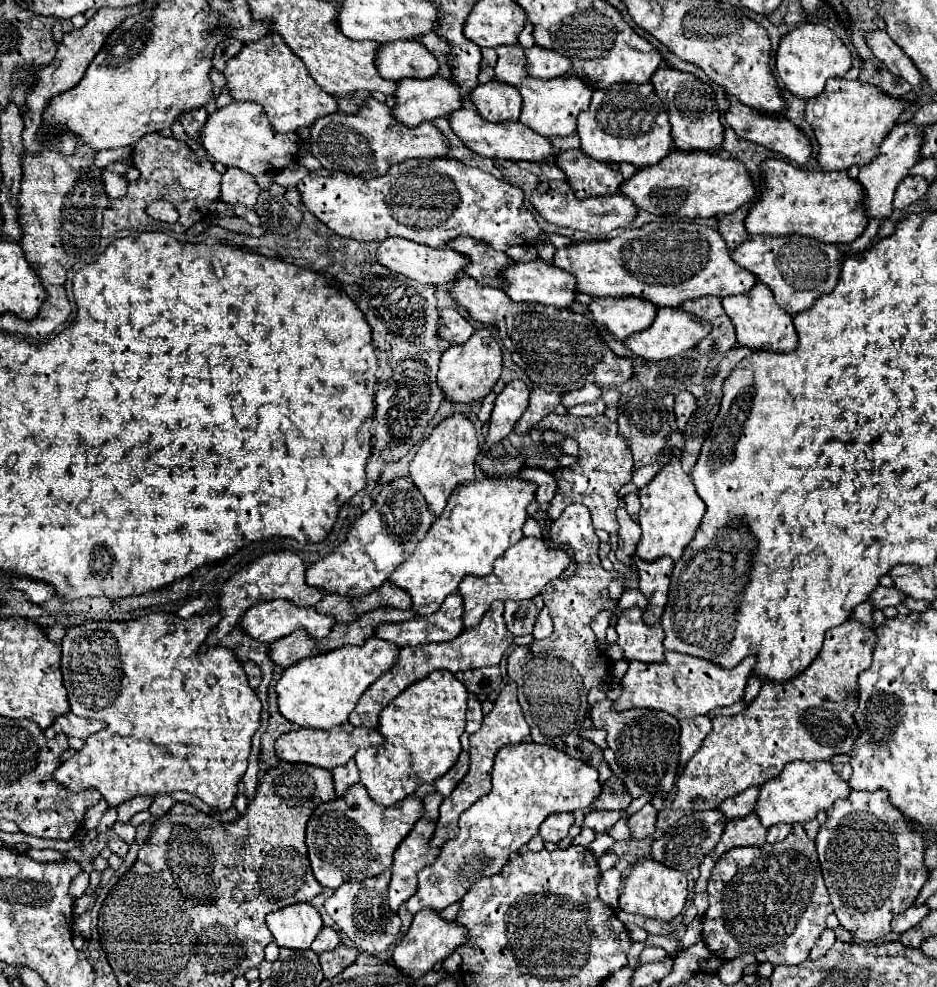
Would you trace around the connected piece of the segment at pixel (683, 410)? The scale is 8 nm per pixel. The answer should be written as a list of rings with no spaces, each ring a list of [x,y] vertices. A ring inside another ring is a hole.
[[[682,391],[676,395],[676,403],[674,403],[674,413],[676,413],[676,421],[678,421],[678,429],[682,431],[686,421],[692,417],[692,413],[696,411],[696,397],[690,391]]]

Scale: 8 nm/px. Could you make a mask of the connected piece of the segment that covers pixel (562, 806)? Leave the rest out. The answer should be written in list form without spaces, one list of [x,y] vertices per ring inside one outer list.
[[[518,743],[506,745],[498,751],[492,771],[492,791],[480,797],[468,811],[462,813],[456,841],[448,841],[434,865],[418,873],[418,891],[406,901],[408,911],[414,915],[422,909],[442,911],[462,899],[468,887],[478,879],[502,871],[512,851],[520,851],[536,833],[540,823],[558,811],[582,811],[600,795],[602,785],[598,771],[580,759],[568,757],[550,745]]]

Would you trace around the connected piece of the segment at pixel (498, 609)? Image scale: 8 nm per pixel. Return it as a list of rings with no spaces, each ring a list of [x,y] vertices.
[[[494,601],[488,609],[488,613],[482,617],[482,621],[472,627],[464,629],[456,639],[444,641],[444,643],[428,643],[428,645],[416,645],[416,647],[404,647],[400,649],[400,655],[396,659],[396,665],[392,671],[388,671],[384,677],[380,677],[376,683],[368,687],[368,693],[358,701],[356,709],[350,713],[352,725],[364,725],[364,727],[376,727],[380,711],[408,685],[412,685],[418,679],[424,679],[428,673],[436,669],[448,669],[452,673],[466,671],[466,669],[478,669],[488,665],[498,665],[506,647],[512,643],[512,633],[508,633],[508,627],[504,625],[504,601]]]

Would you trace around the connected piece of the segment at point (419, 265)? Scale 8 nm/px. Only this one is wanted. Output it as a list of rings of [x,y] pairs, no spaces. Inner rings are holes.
[[[388,237],[378,247],[378,261],[384,267],[388,267],[394,273],[400,273],[404,277],[410,277],[410,279],[420,277],[420,283],[424,283],[424,285],[450,285],[450,283],[454,283],[462,275],[462,269],[468,263],[468,257],[464,257],[462,253],[456,253],[450,247],[432,249],[428,245],[418,245],[418,243],[408,241],[408,239]]]

